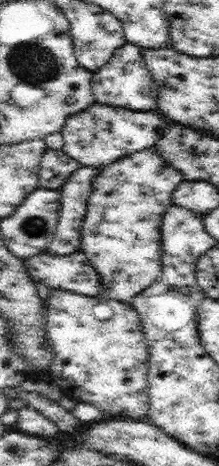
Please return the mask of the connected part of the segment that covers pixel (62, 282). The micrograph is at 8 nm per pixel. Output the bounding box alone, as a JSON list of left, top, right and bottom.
[26,251,105,298]

